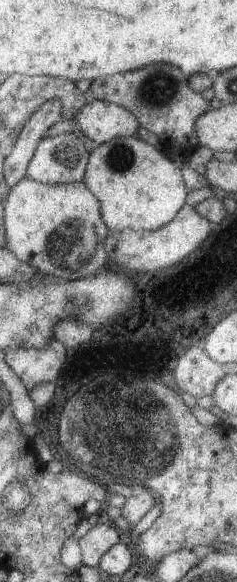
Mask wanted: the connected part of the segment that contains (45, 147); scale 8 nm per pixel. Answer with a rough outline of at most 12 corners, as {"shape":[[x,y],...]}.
{"shape":[[73,133],[43,137],[26,168],[40,183],[81,181],[87,150]]}

